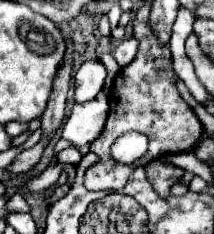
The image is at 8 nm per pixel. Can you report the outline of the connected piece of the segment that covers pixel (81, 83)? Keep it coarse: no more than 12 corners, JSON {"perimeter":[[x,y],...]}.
{"perimeter":[[86,61],[76,73],[76,103],[88,103],[102,91],[106,69]]}

